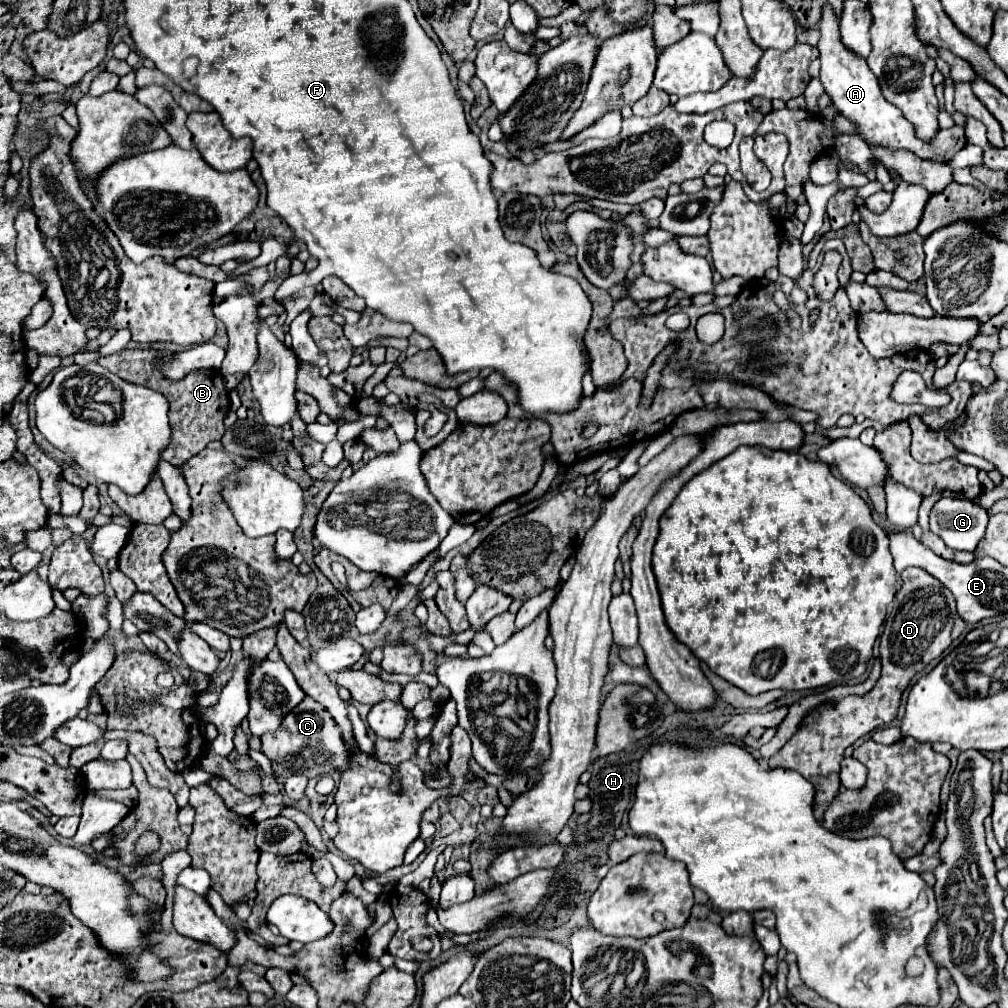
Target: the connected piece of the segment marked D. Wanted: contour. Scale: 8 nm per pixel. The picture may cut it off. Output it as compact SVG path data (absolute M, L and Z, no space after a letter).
M906 568L900 574L900 590L894 596L884 622L880 638L882 676L876 686L866 696L848 696L840 702L826 702L808 712L798 732L770 758L770 768L796 770L814 784L814 816L818 822L822 822L826 808L840 790L840 762L844 758L844 750L858 738L870 734L878 726L890 724L896 718L902 692L912 676L922 672L950 646L954 612L956 600L948 588L922 568Z

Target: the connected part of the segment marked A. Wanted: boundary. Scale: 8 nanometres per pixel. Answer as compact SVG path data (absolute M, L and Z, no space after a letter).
M828 4L824 6L824 12L822 12L820 34L822 34L820 44L818 44L820 60L822 60L820 82L826 90L826 94L832 98L836 110L856 126L856 134L866 144L882 146L888 150L910 150L918 158L932 160L932 162L950 162L952 156L966 146L966 136L964 136L962 126L952 126L948 130L940 130L940 134L938 134L938 138L934 138L934 142L922 142L922 140L914 138L914 128L902 116L902 112L882 96L878 80L874 78L866 60L858 58L854 52L848 52L846 46L842 46L840 32L838 32L838 20Z

